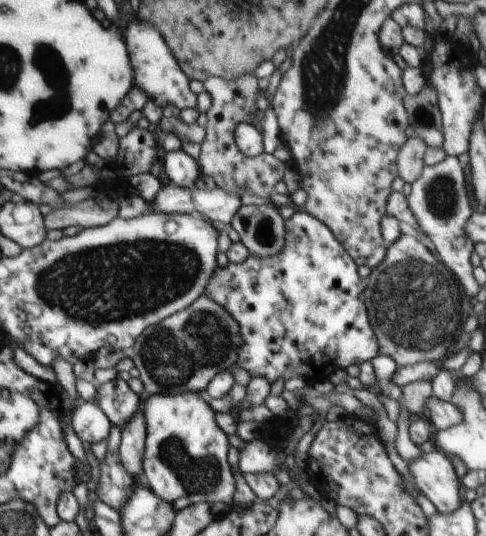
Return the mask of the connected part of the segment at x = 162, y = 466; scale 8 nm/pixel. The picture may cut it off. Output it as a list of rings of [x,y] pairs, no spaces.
[[[158,392],[149,395],[143,403],[143,416],[147,431],[143,480],[152,492],[171,504],[180,497],[188,497],[192,504],[200,502],[214,504],[220,501],[230,507],[236,505],[234,494],[237,483],[227,460],[228,446],[231,445],[229,437],[218,425],[215,409],[198,392],[176,392],[175,394]]]

